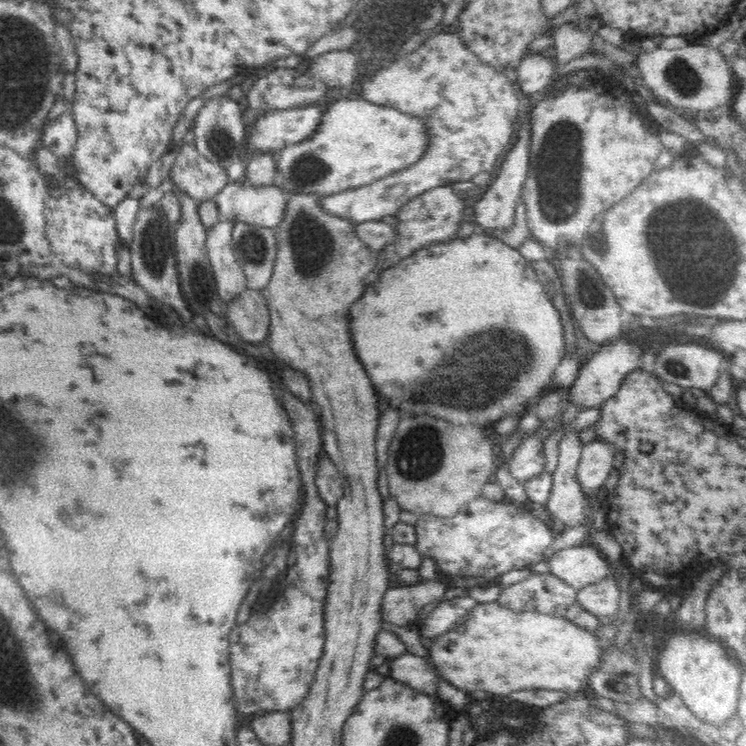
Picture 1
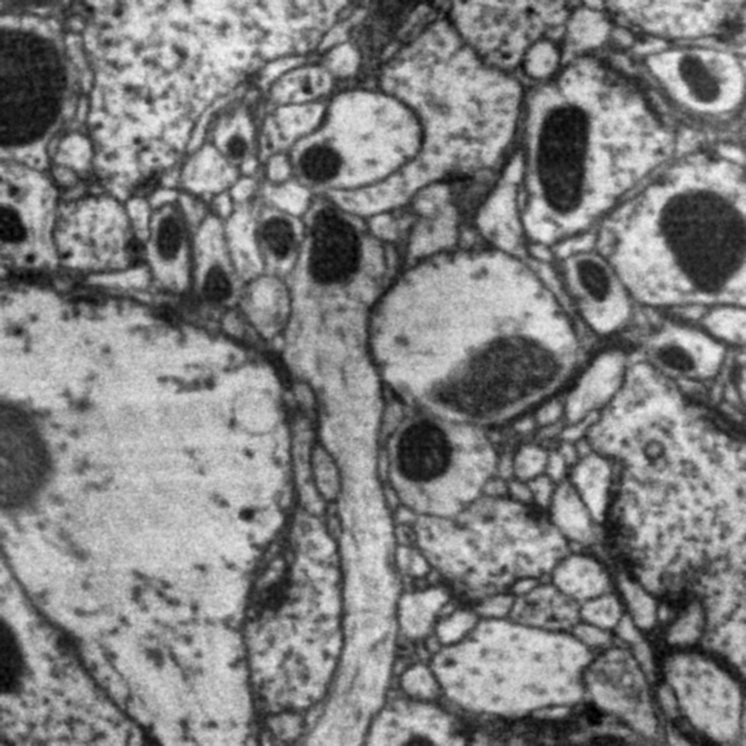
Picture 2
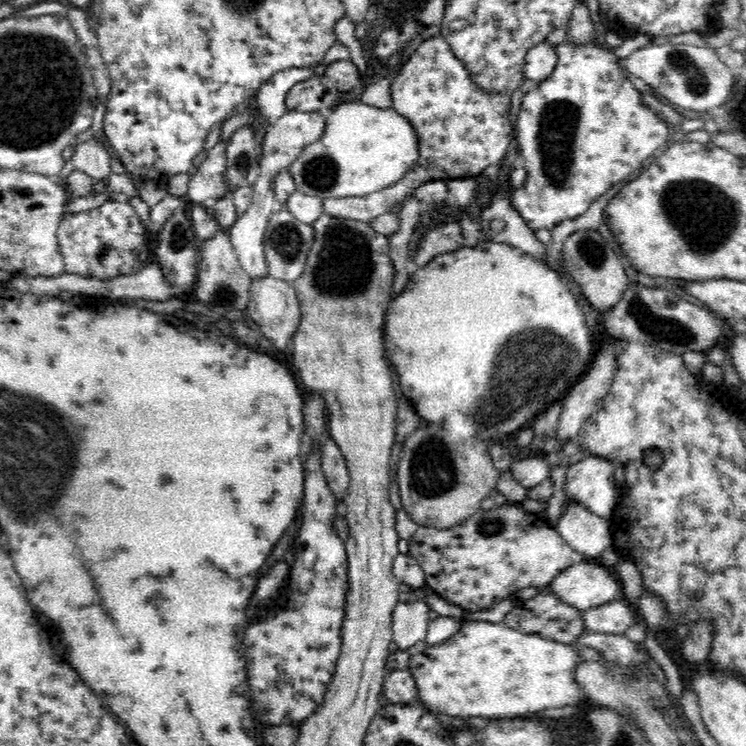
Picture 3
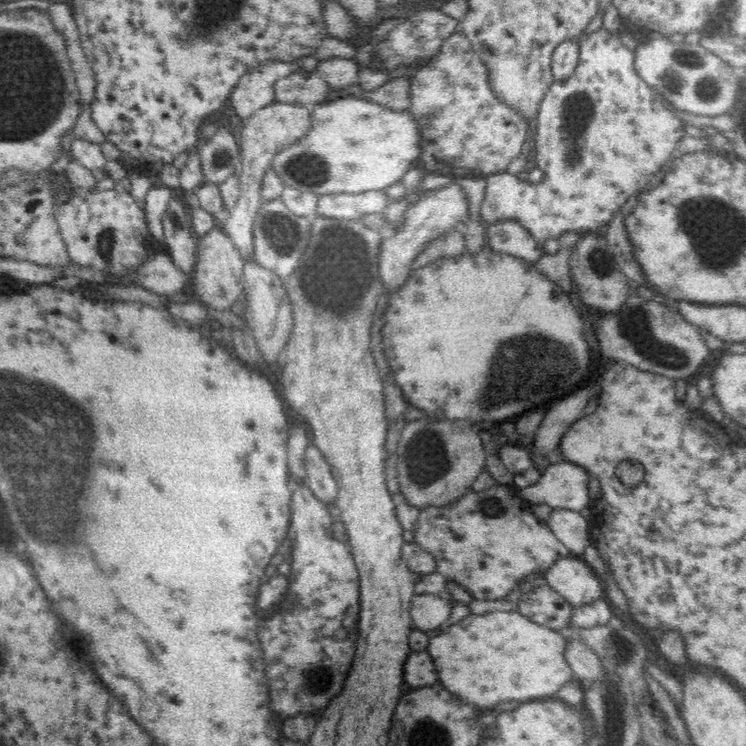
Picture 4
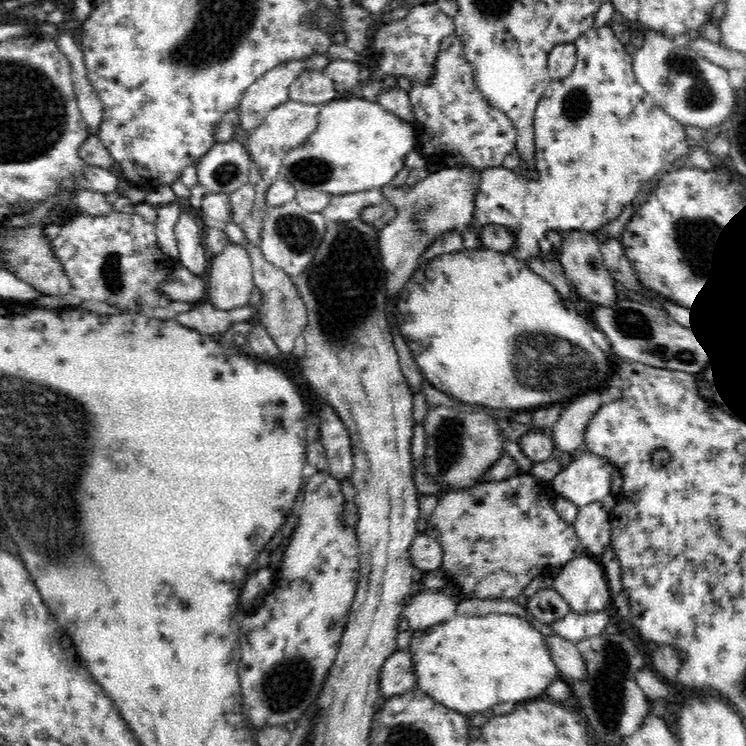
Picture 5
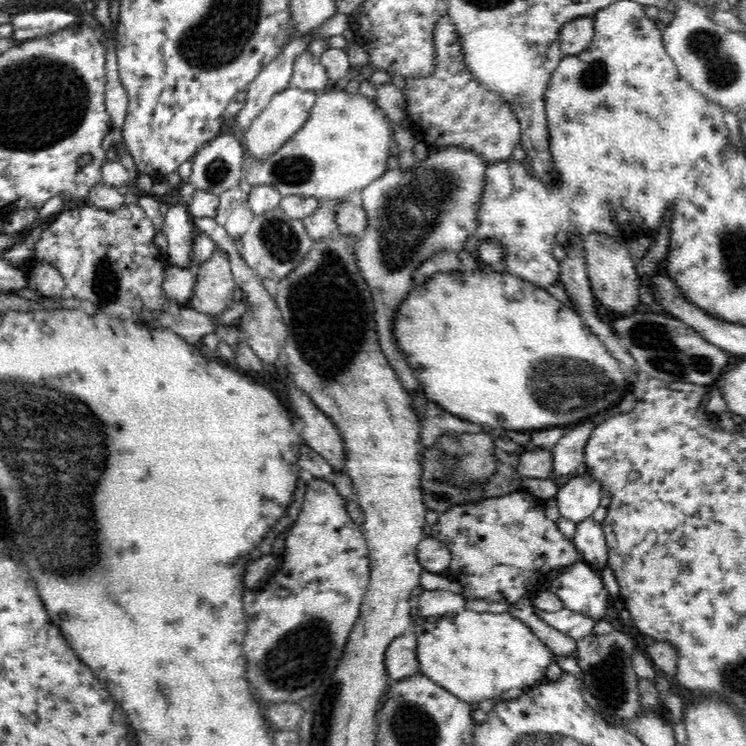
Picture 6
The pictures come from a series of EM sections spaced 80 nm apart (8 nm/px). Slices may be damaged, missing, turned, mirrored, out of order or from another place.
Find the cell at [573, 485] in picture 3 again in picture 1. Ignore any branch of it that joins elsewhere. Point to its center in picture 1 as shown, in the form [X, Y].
[597, 461]

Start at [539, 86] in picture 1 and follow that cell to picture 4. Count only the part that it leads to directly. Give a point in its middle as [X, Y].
[565, 61]

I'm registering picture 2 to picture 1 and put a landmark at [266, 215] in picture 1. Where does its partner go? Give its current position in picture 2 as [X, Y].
[286, 205]

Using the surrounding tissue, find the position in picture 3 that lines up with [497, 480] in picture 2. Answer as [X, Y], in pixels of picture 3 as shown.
[496, 496]

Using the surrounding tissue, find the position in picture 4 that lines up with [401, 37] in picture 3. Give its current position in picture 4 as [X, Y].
[417, 32]

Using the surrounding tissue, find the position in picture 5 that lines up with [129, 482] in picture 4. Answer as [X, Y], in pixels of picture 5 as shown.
[113, 466]

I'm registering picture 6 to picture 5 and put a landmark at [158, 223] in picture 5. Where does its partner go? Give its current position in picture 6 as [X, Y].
[152, 216]

